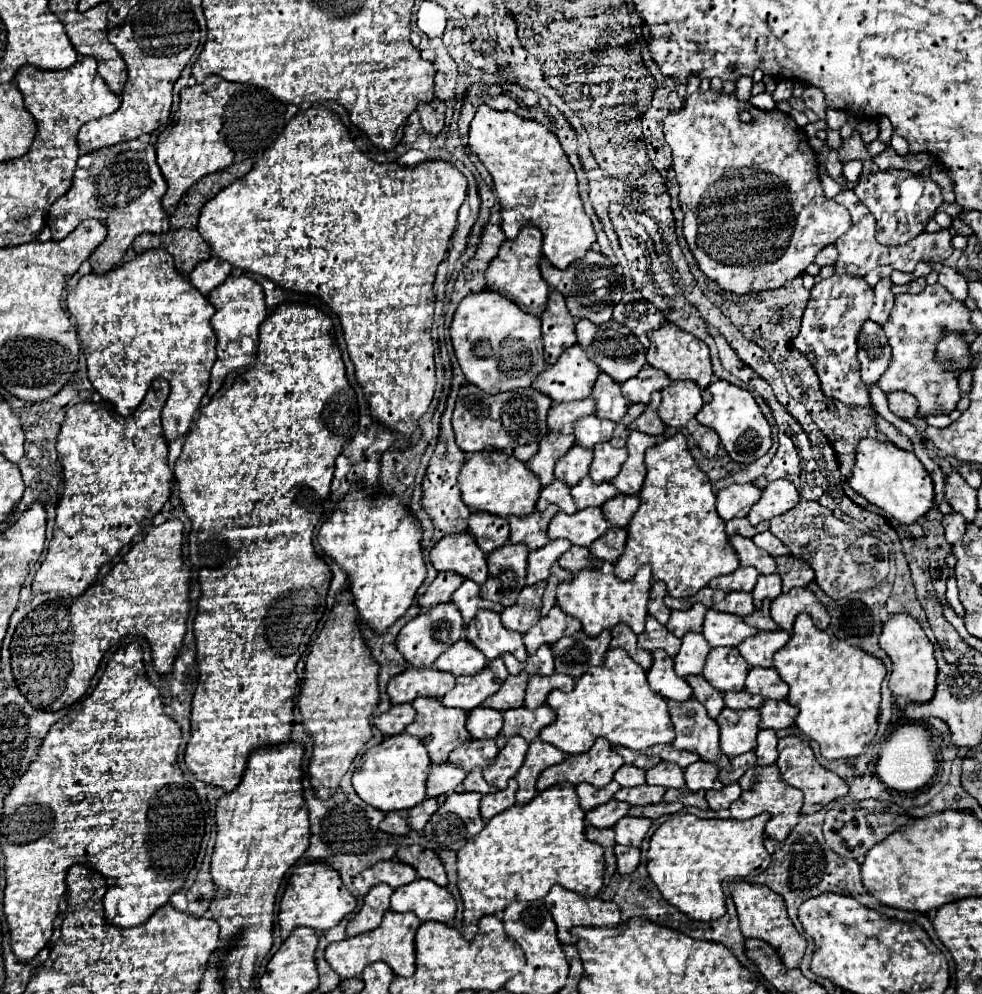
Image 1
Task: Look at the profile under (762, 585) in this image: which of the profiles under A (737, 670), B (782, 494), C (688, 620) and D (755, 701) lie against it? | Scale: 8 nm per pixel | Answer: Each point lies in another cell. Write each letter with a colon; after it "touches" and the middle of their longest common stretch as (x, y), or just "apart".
A: apart
B: apart
C: apart
D: apart

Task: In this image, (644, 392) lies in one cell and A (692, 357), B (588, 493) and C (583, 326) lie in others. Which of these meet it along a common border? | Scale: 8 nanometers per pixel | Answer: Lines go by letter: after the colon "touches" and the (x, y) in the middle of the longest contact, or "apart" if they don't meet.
A: touches (661, 370)
B: apart
C: touches (634, 375)

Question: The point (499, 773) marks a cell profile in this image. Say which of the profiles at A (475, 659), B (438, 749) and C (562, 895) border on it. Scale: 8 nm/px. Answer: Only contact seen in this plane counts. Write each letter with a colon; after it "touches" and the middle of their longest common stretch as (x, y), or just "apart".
A: apart
B: apart
C: apart

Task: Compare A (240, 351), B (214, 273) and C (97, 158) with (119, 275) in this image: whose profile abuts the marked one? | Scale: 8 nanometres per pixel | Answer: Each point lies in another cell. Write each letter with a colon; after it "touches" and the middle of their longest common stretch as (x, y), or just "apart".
A: touches (215, 343)
B: touches (196, 288)
C: touches (106, 273)

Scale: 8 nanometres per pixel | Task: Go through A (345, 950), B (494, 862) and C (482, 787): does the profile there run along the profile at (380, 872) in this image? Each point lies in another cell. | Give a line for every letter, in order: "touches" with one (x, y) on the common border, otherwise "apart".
A: apart
B: apart
C: apart

